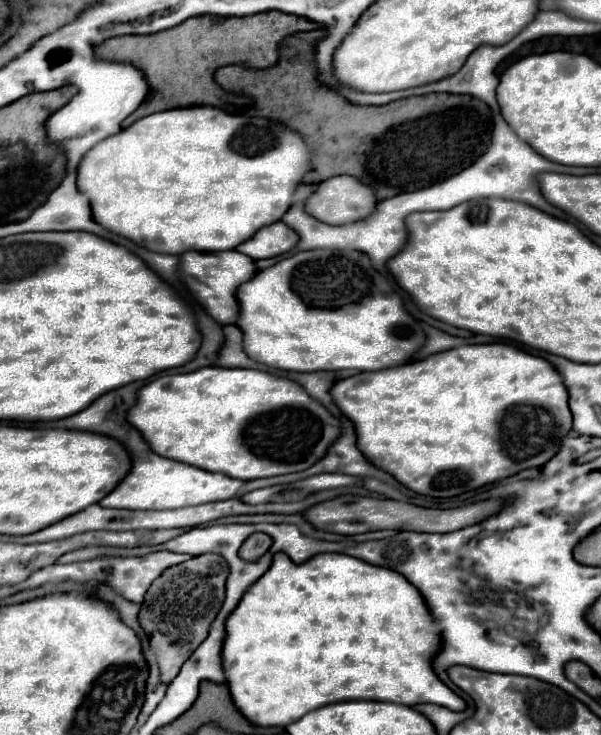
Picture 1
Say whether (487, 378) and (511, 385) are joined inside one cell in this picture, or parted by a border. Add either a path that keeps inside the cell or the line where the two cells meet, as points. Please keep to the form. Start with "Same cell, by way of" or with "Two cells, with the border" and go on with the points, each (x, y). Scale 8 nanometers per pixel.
Same cell, by way of (487, 382)

